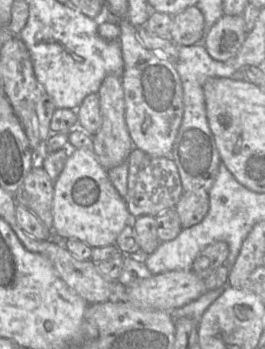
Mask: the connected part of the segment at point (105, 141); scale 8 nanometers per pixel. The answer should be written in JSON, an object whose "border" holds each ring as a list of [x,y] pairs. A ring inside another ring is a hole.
{"border":[[[115,75],[104,78],[99,91],[102,126],[93,136],[93,151],[108,171],[126,161],[134,148],[125,119],[124,90]]]}

